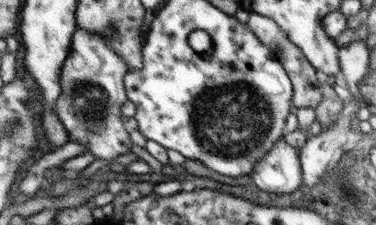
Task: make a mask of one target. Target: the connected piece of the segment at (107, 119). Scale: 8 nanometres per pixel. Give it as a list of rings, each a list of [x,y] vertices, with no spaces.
[[[77,28],[72,38],[72,45],[67,59],[60,73],[60,93],[55,107],[56,116],[68,131],[71,141],[80,141],[86,152],[95,155],[96,159],[114,159],[118,155],[123,155],[131,151],[132,141],[129,128],[125,125],[125,118],[122,113],[123,105],[128,101],[126,96],[124,78],[128,73],[125,61],[115,55],[111,47],[105,47],[103,36],[90,34],[86,29]]]

